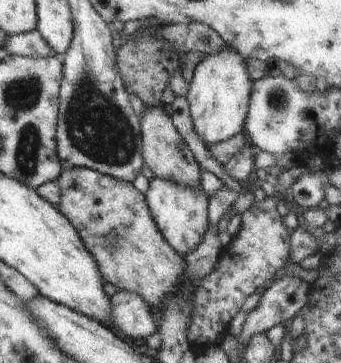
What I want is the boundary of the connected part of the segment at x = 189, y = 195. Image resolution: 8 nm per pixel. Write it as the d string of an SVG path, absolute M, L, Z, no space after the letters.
M154 178L151 180L151 186L145 196L145 202L157 230L161 232L161 238L165 238L167 246L171 246L171 250L177 252L179 256L187 256L189 252L193 252L197 248L197 244L201 242L203 233L208 228L207 222L207 194L202 189L189 190L181 184L174 181L161 180Z

